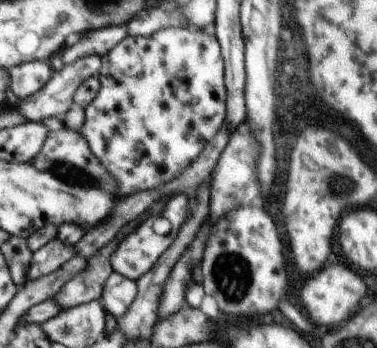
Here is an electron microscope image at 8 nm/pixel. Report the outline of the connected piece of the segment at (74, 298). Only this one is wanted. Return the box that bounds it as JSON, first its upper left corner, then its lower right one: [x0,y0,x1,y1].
[53,237,121,310]

